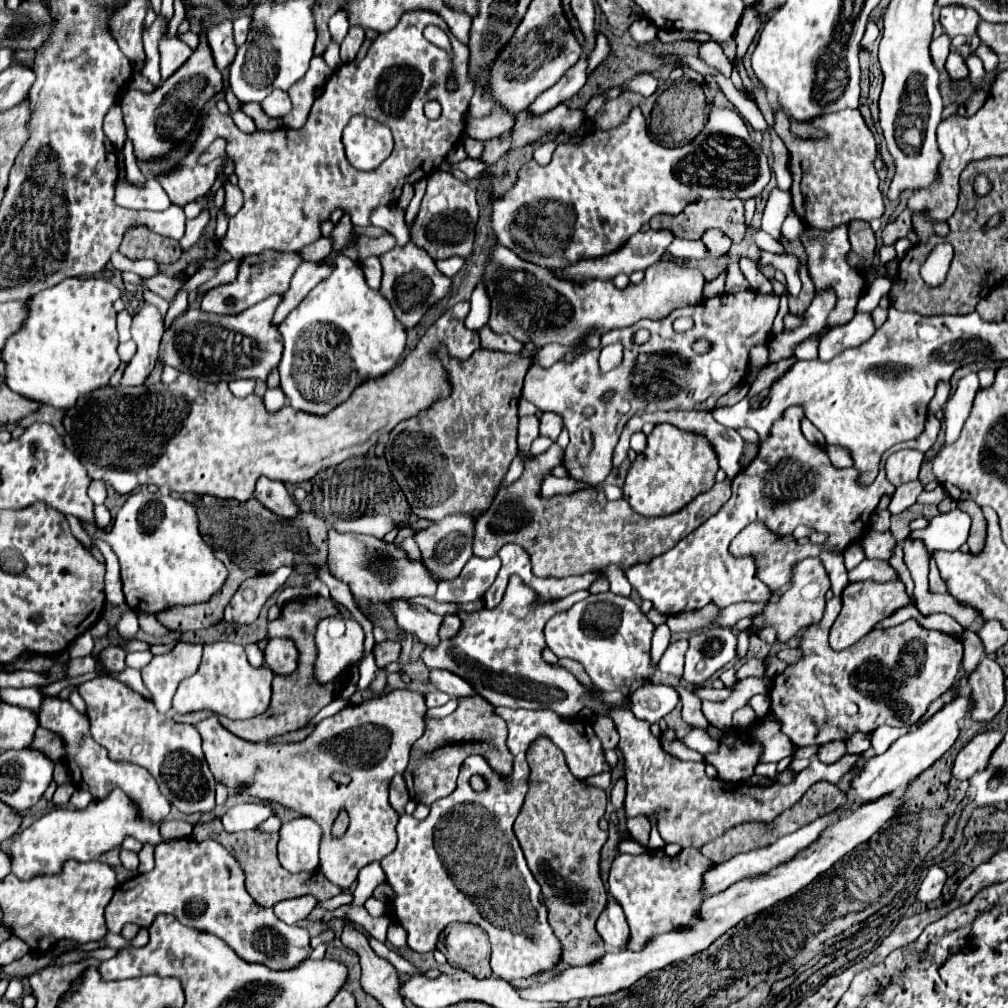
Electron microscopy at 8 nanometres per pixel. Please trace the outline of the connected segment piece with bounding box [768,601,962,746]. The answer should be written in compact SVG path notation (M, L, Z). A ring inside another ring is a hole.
M827 601L824 618L814 626L808 626L798 642L802 658L794 664L788 664L786 670L772 678L770 688L770 710L768 716L780 724L780 730L796 744L796 746L822 746L834 740L848 740L854 732L874 732L878 726L910 726L924 716L928 706L950 690L954 676L958 672L958 664L962 662L962 642L950 634L938 630L926 630L916 620L908 620L900 624L900 642L898 628L872 630L868 634L866 648L862 652L836 652L829 644L830 626L834 624L842 608L841 601ZM888 698L894 698L900 706L890 706ZM856 702L856 712L840 712L844 706Z

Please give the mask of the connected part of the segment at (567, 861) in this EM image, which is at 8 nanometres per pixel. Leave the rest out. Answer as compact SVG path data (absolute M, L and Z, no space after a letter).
M538 738L530 746L528 766L530 766L530 790L522 806L522 812L514 822L514 832L524 850L528 868L542 888L542 900L546 902L548 908L550 926L562 946L562 962L570 966L584 966L604 954L604 942L596 932L596 918L604 910L608 898L598 868L600 850L608 838L608 831L600 830L598 826L608 804L606 792L576 780L566 766L564 754L548 738Z

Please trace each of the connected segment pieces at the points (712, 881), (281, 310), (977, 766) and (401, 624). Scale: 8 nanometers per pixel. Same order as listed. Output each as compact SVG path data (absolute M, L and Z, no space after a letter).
M834 810L834 812L830 812L830 814L826 814L826 816L822 816L822 818L818 818L816 822L812 822L812 824L808 824L808 826L796 830L794 834L788 834L788 836L780 838L778 842L774 842L774 844L770 844L770 846L766 846L766 848L752 850L752 852L746 852L746 854L738 854L738 856L734 856L732 860L724 862L724 864L712 866L712 868L702 876L702 890L700 890L700 894L702 894L704 898L706 898L706 896L714 896L714 894L726 890L730 884L734 884L734 882L738 882L738 880L742 880L742 878L756 876L756 874L764 874L764 872L772 870L774 866L778 866L778 864L790 860L798 850L804 850L806 846L810 846L810 844L820 836L820 832L822 832L826 826L834 824L838 818L840 818L840 814L836 814L836 810Z
M302 262L298 266L298 270L294 272L292 276L292 282L290 282L290 288L282 294L282 302L274 314L274 324L278 326L288 314L290 310L294 310L302 298L318 284L322 282L328 274L332 272L332 266L330 264L322 264L322 262Z
M988 730L974 736L956 756L956 762L952 766L952 776L956 780L970 780L978 770L986 768L992 752L1002 742L1002 738L1004 732L1000 730Z
M402 598L394 600L394 602L386 602L384 606L388 606L398 628L402 628L404 632L416 634L420 638L420 642L424 642L428 646L438 644L438 640L440 640L438 628L442 624L442 616L438 616L410 600L402 600Z

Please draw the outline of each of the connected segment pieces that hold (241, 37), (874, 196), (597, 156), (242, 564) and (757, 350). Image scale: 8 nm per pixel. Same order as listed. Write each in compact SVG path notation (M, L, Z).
M248 16L234 20L234 44L236 46L242 46L242 42L246 42L248 30L250 30L250 18Z
M784 110L774 118L774 130L790 152L790 170L794 176L790 194L794 212L804 224L818 230L832 230L850 220L870 222L880 218L884 214L884 202L878 188L878 174L872 166L876 158L876 140L862 114L858 110L840 110L814 120L812 126L822 128L828 134L826 140L810 142L794 138L790 134L790 116Z
M712 106L710 110L710 118L708 118L708 124L704 126L704 130L692 140L688 142L686 146L680 146L680 148L664 148L664 146L658 146L656 142L652 142L652 138L648 136L646 132L646 120L644 116L640 114L640 108L632 108L628 118L618 126L618 128L610 128L610 130L594 130L590 132L588 136L584 136L584 140L580 144L560 144L556 150L554 150L554 156L550 160L550 164L546 166L540 166L538 162L530 160L526 162L520 170L518 170L518 180L514 182L514 186L504 192L500 198L492 198L492 230L496 234L496 240L514 250L520 258L528 260L528 262L534 262L536 266L542 266L542 268L564 268L568 264L574 264L582 258L600 258L600 256L606 256L606 254L612 254L614 250L618 250L618 246L622 246L622 242L628 242L632 238L632 234L636 234L644 224L650 222L652 216L656 214L680 214L686 204L690 202L696 202L696 200L710 200L710 198L740 198L740 200L748 200L748 198L754 198L762 192L762 188L768 184L770 180L770 166L768 166L768 158L764 156L764 152L758 148L758 144L752 140L744 120L740 118L740 114L736 110L720 110L716 106Z
M202 496L200 502L194 506L198 508L200 518L200 534L206 540L206 544L214 550L214 556L224 562L224 566L230 570L230 576L224 584L224 588L214 594L206 604L194 604L194 606L174 606L170 610L164 610L162 614L156 614L158 622L164 626L212 626L223 619L224 609L230 601L238 586L254 574L264 574L268 568L262 566L262 562L268 566L270 572L278 566L290 566L300 562L326 562L328 556L328 544L326 544L326 524L306 512L298 520L286 520L270 510L266 510L258 500L248 502L236 502L236 500L220 500L214 496Z
M758 345L752 347L749 353L750 365L758 369L766 365L769 352L767 346Z

